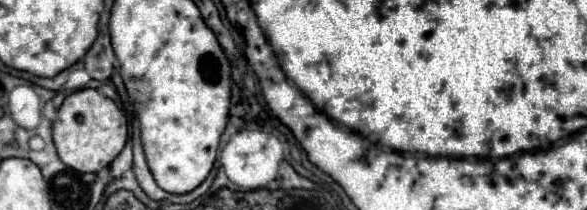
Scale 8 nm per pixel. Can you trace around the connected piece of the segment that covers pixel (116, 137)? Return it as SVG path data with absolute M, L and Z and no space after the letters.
M79 89L71 93L57 111L57 119L53 121L53 141L59 159L79 173L99 173L109 167L127 141L125 113L97 89Z

